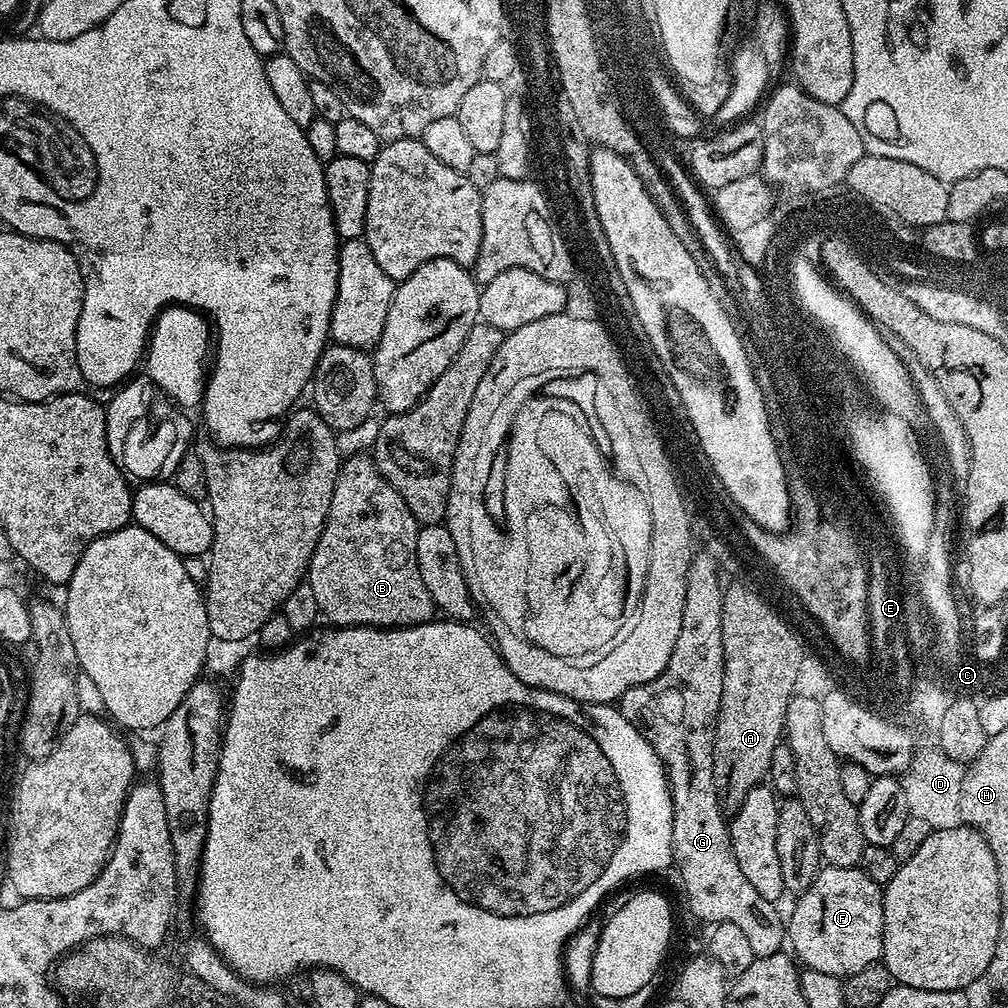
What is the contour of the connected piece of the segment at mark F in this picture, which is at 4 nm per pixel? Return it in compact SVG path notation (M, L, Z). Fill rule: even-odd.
M821 867L811 886L795 900L792 917L786 920L786 940L805 969L843 978L883 957L884 893L859 867Z

